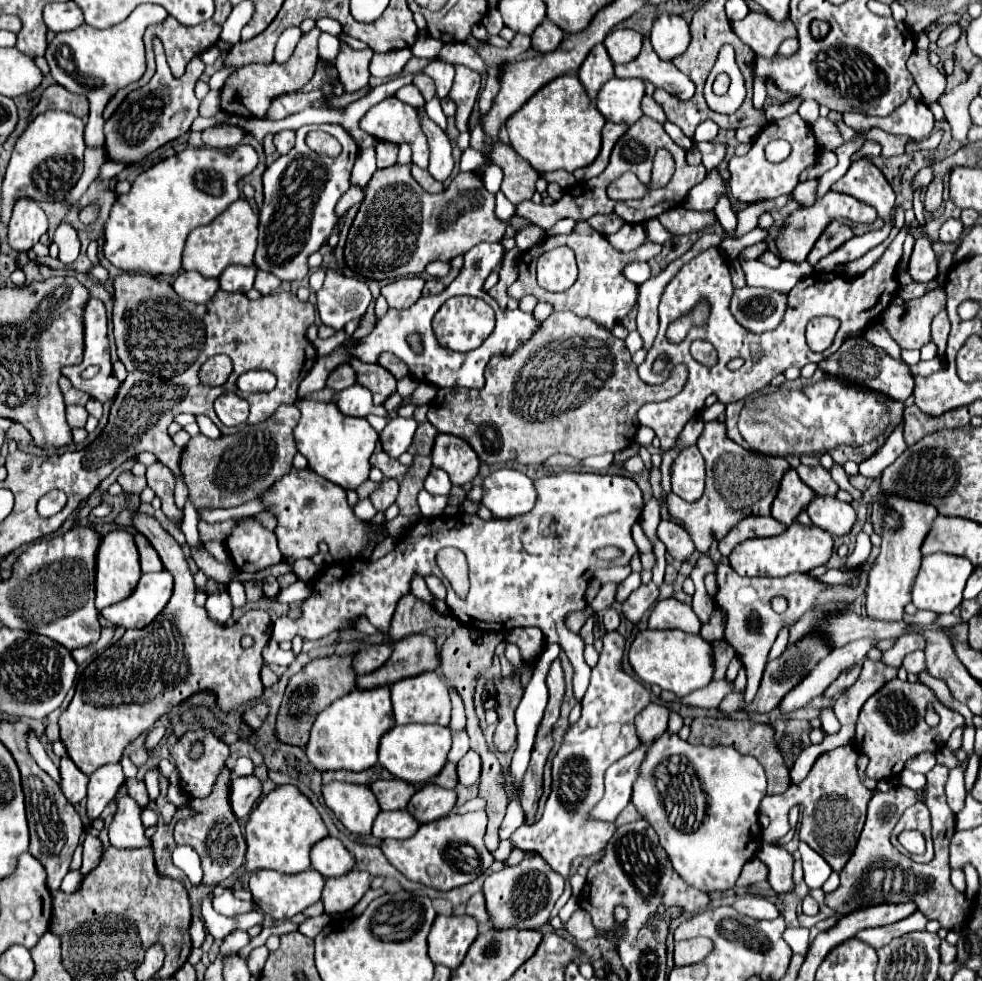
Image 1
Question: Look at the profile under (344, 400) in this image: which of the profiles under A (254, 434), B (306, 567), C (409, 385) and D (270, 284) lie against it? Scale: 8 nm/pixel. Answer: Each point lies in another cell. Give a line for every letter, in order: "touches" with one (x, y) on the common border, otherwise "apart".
A: apart
B: apart
C: apart
D: apart

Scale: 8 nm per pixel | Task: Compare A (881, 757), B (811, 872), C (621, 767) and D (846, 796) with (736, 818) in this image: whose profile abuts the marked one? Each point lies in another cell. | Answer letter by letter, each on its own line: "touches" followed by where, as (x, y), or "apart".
A: apart
B: apart
C: touches (639, 771)
D: touches (760, 804)

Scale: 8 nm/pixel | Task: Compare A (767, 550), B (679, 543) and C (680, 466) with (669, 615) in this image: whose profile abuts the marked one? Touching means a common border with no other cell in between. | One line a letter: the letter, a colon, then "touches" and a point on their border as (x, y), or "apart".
A: apart
B: apart
C: apart

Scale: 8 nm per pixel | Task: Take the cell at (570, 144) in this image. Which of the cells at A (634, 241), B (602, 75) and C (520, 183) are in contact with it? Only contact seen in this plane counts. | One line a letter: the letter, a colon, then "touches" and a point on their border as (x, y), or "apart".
A: apart
B: touches (584, 88)
C: touches (525, 160)

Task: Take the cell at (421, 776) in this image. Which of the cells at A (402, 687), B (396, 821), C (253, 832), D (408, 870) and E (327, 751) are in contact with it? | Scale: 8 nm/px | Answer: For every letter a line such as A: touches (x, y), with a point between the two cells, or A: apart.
A: touches (434, 723)
B: apart
C: apart
D: apart
E: touches (380, 740)

